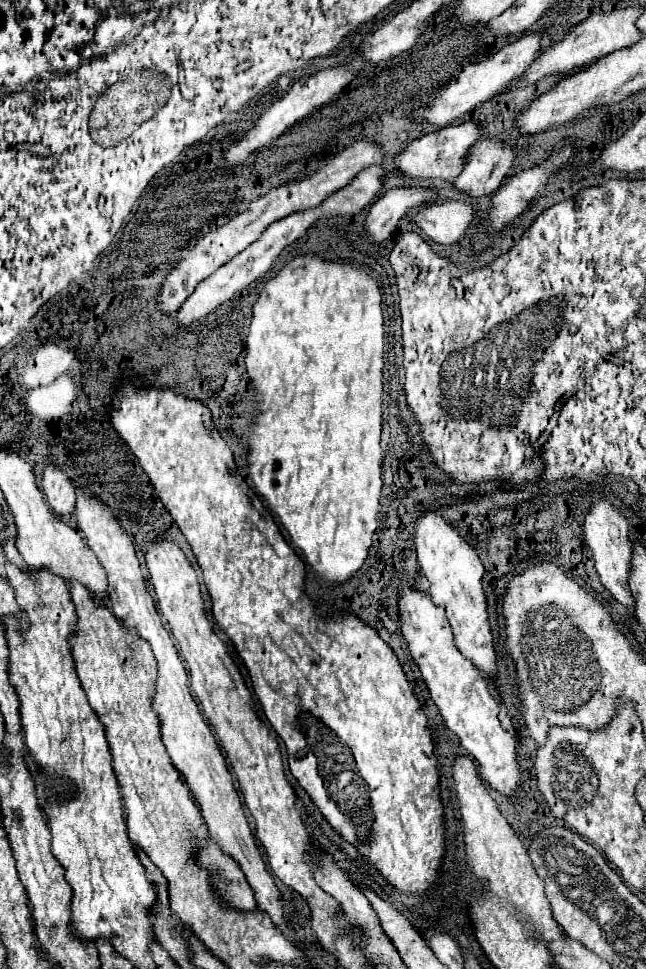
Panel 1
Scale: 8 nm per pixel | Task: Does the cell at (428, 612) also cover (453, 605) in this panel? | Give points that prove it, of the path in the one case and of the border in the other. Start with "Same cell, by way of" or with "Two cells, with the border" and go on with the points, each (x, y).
Two cells, with the border (428, 593), (437, 606), (444, 608), (452, 633), (454, 634), (456, 647), (487, 678)

